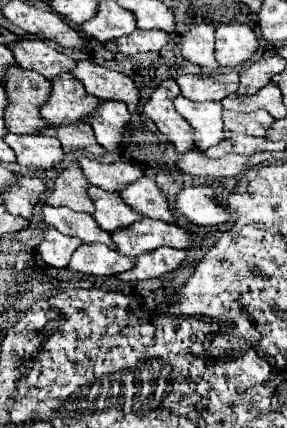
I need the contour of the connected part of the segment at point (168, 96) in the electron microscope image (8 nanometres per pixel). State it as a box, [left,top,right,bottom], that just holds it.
[143,79,193,153]

